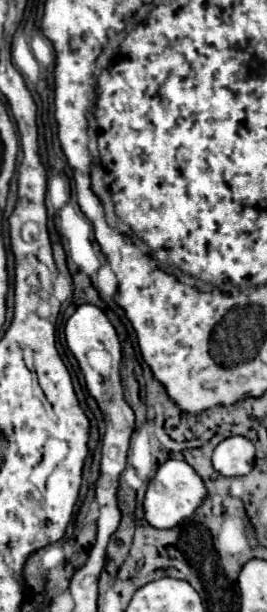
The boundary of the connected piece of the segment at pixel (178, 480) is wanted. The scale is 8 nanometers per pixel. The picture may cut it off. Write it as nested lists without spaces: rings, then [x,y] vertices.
[[[167,461],[159,467],[157,475],[153,477],[153,481],[147,487],[147,495],[145,495],[145,503],[143,503],[145,519],[157,529],[173,529],[183,519],[191,517],[201,507],[205,497],[207,497],[205,483],[189,463]]]

